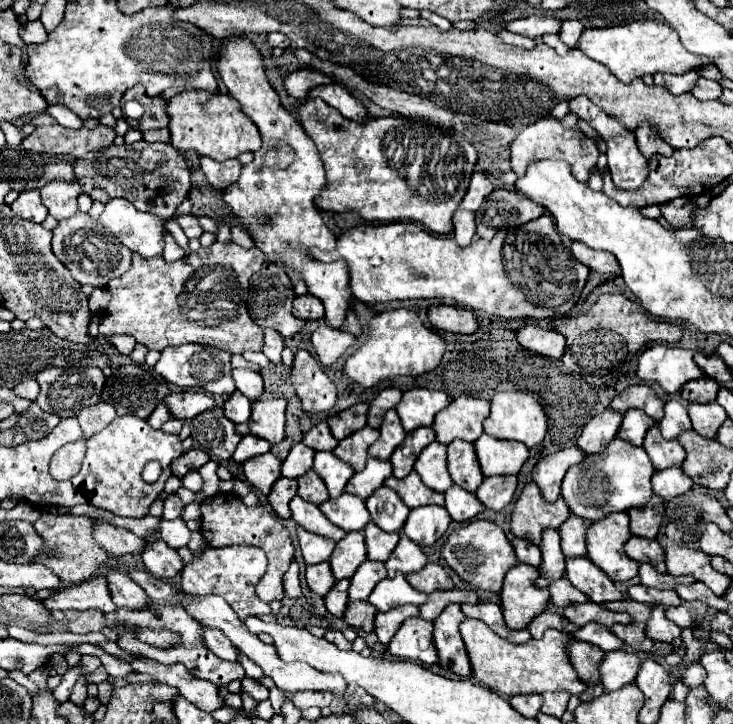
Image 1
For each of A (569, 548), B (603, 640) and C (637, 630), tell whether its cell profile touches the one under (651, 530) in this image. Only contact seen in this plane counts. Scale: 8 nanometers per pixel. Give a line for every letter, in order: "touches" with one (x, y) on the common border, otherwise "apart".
A: apart
B: apart
C: apart

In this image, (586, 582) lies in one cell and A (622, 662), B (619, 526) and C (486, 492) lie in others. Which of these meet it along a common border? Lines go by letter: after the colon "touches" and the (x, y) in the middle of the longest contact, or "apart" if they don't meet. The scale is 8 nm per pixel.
A: apart
B: touches (600, 569)
C: apart

